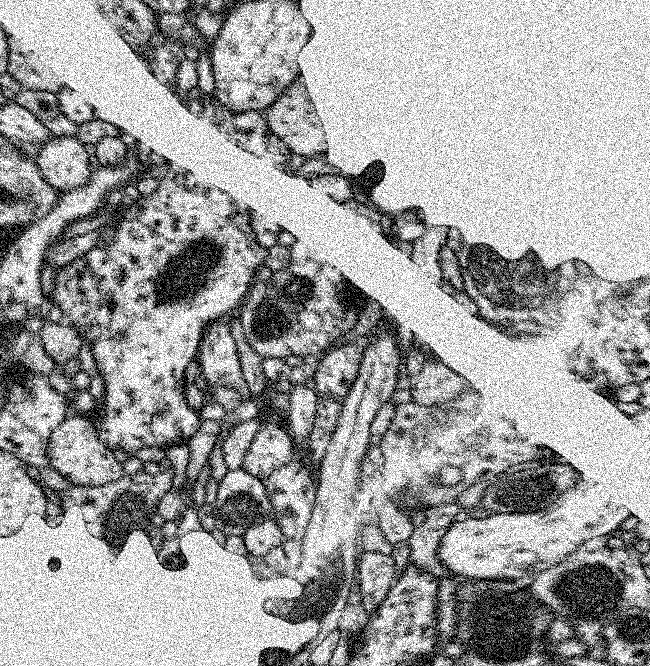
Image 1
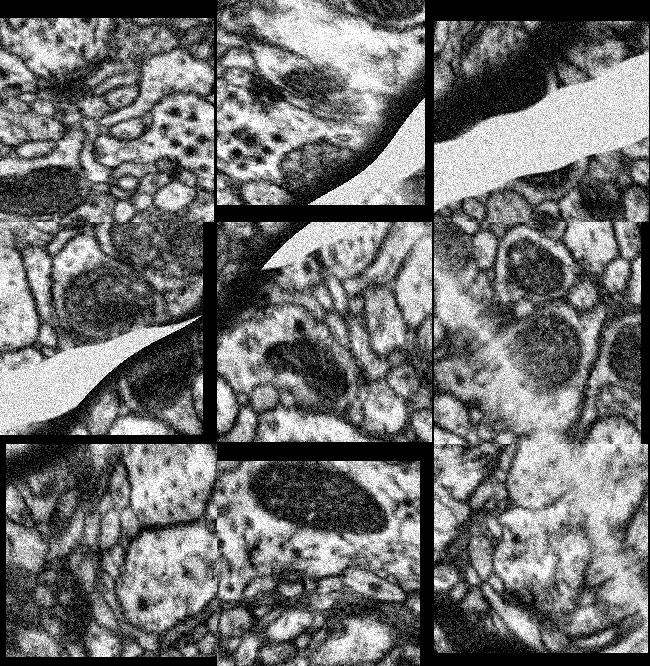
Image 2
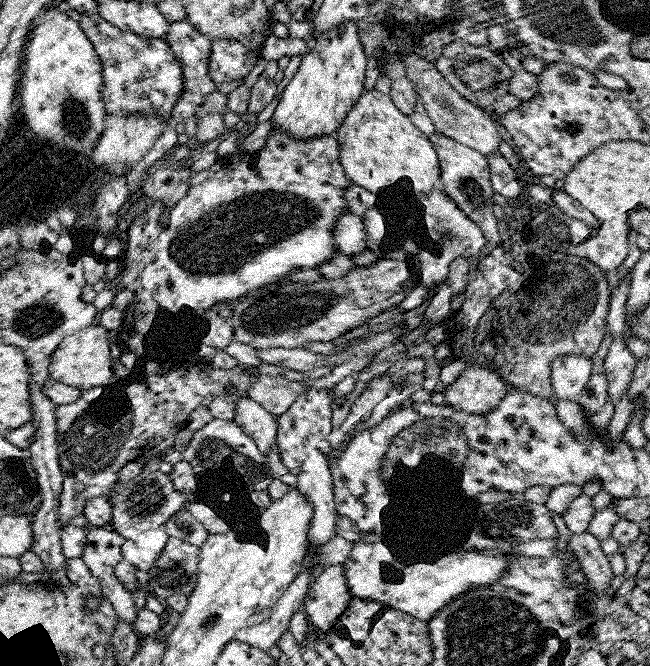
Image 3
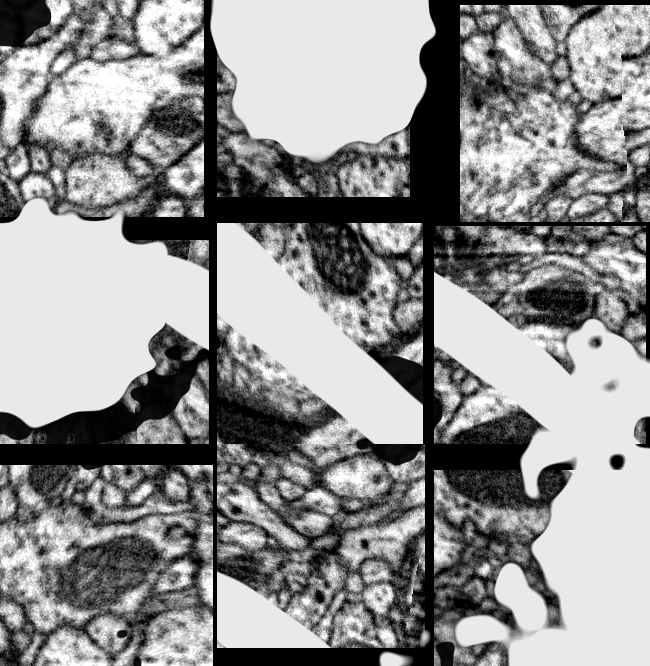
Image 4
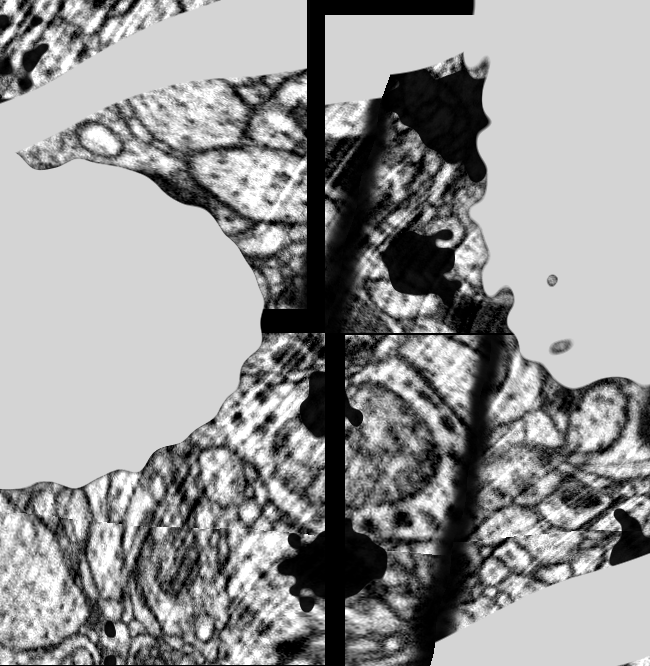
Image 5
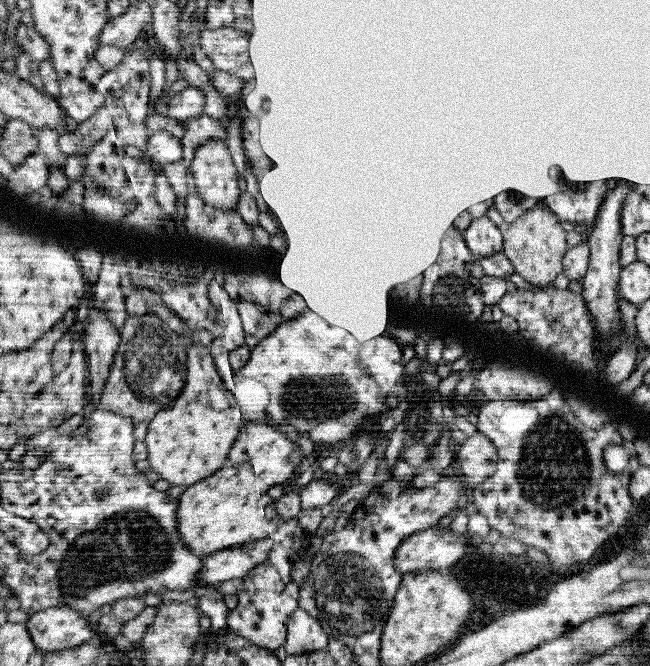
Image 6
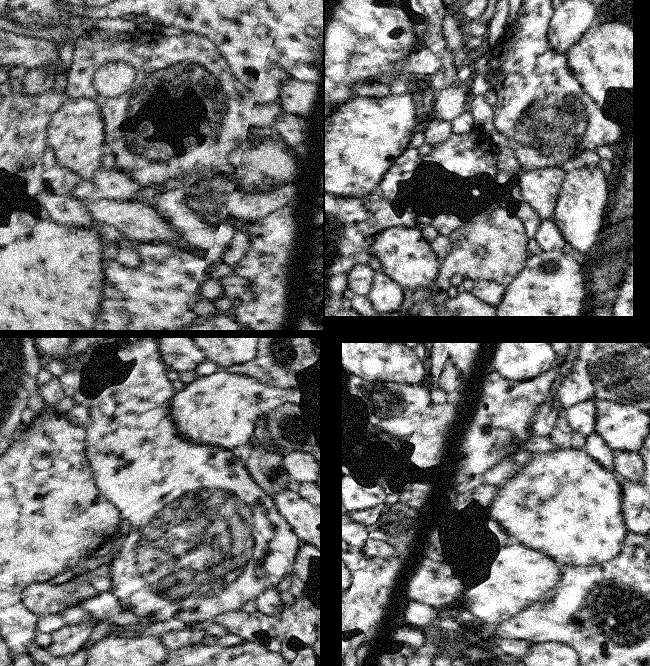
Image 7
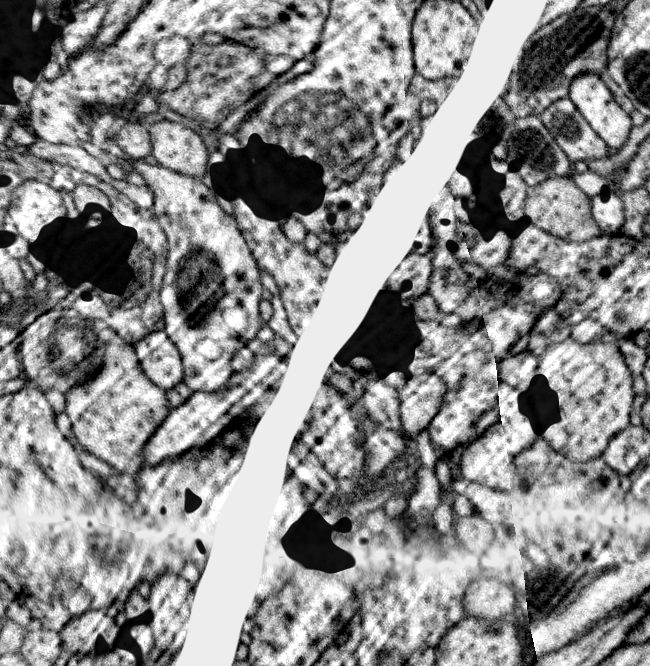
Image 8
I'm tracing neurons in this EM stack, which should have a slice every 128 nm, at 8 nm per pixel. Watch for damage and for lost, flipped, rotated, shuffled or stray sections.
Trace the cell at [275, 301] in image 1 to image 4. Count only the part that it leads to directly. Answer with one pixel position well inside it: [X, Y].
[544, 291]

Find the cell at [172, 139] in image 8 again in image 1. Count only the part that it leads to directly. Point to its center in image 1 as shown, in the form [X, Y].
[436, 383]

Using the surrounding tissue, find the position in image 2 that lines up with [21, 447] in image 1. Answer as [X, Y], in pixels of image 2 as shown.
[573, 531]

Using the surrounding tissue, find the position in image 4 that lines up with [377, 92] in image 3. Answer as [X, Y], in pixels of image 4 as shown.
[575, 103]

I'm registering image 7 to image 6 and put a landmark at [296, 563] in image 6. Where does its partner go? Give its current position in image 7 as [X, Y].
[491, 159]

